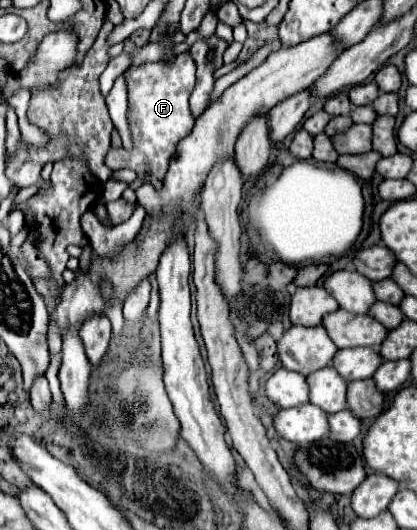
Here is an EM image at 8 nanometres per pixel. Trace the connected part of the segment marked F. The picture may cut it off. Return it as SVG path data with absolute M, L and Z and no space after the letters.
M190 53L176 55L172 65L158 63L142 63L138 67L130 67L124 73L126 89L128 89L128 125L132 135L132 151L124 147L110 147L104 163L108 169L132 169L138 175L144 173L144 165L152 161L152 173L156 179L162 179L168 169L168 161L176 151L178 141L182 141L194 127L194 117L188 107L188 97L196 83L196 65Z

